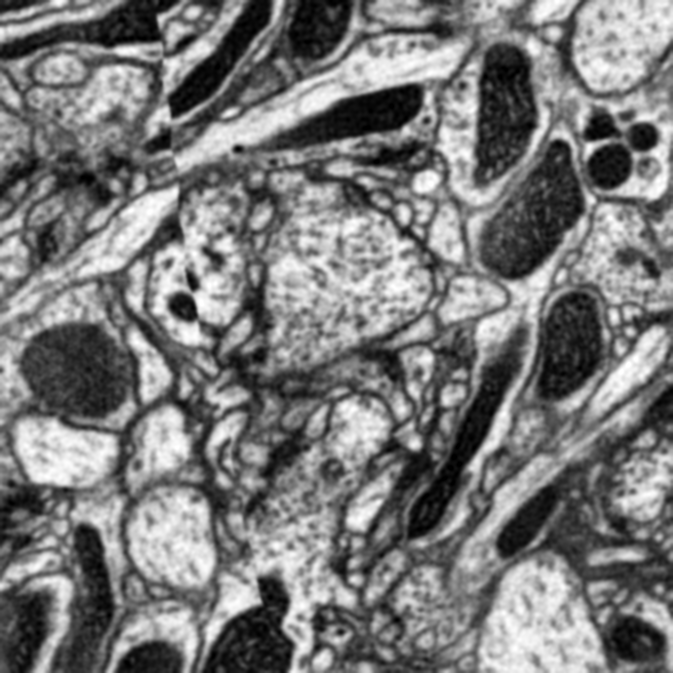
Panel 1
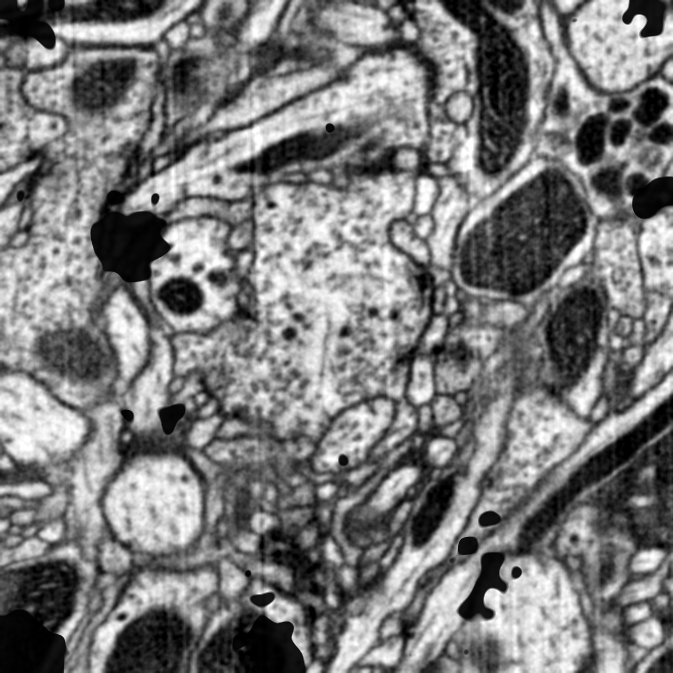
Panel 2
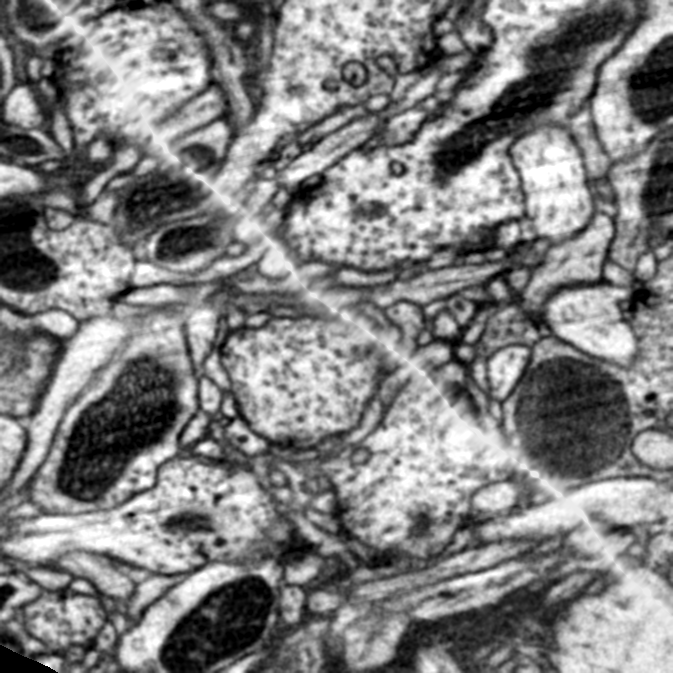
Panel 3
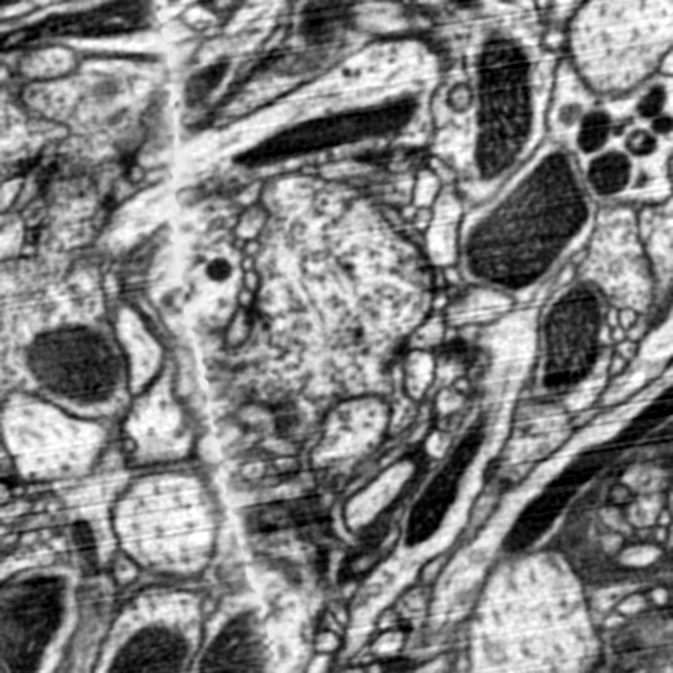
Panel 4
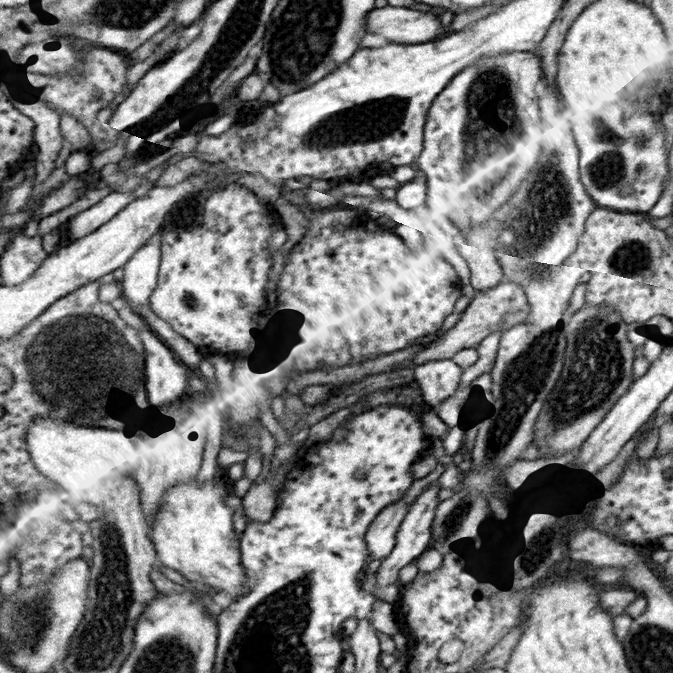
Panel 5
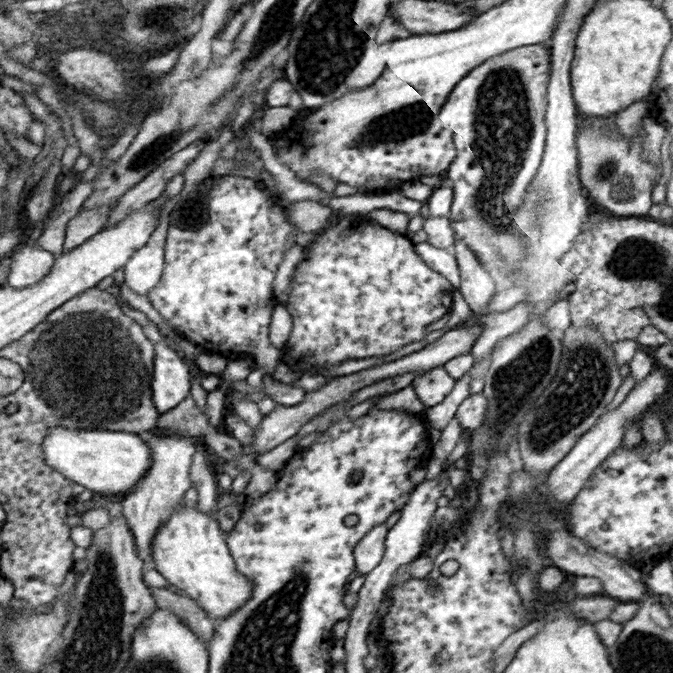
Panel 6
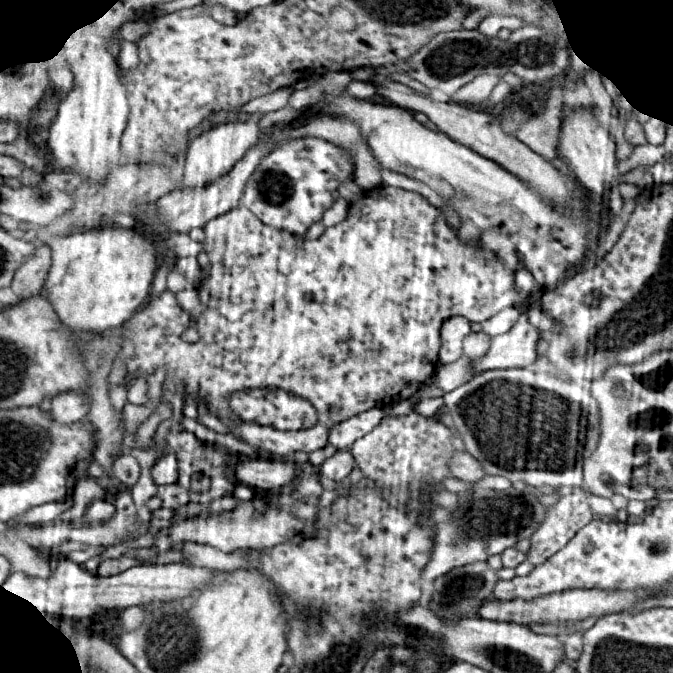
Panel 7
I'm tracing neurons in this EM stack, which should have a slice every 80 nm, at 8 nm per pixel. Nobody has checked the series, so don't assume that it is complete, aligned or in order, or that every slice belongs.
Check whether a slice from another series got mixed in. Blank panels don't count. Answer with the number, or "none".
none

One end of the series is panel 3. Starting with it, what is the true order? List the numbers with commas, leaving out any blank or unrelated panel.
3, 6, 5, 1, 4, 2, 7

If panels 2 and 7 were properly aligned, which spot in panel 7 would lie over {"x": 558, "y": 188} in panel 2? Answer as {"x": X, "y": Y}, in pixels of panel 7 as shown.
{"x": 587, "y": 427}

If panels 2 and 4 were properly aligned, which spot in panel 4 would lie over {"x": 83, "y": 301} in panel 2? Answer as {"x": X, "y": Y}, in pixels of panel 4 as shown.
{"x": 84, "y": 309}

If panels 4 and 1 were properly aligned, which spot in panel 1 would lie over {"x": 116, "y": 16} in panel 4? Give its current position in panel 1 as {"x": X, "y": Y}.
{"x": 116, "y": 22}

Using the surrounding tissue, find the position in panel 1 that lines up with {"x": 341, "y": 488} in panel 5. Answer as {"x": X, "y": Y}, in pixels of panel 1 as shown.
{"x": 319, "y": 475}

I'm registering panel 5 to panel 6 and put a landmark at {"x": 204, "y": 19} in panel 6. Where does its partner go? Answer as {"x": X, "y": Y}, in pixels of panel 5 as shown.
{"x": 175, "y": 12}

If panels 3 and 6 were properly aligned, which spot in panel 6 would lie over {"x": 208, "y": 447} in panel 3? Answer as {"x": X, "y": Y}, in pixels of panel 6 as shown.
{"x": 422, "y": 193}

